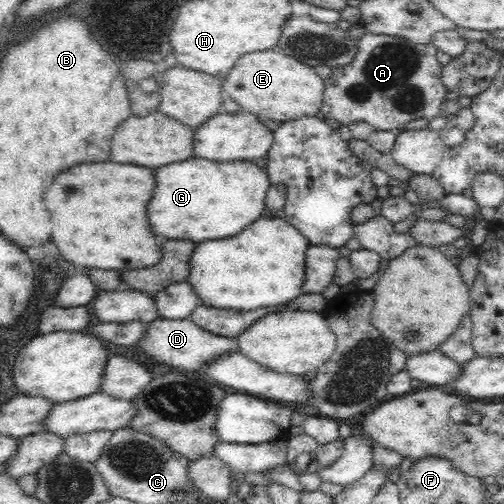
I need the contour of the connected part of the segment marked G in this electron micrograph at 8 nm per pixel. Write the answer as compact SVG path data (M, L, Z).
M194 157L154 171L156 188L152 204L148 204L148 220L158 236L172 240L202 242L238 234L261 217L271 186L268 172L252 161L216 162Z

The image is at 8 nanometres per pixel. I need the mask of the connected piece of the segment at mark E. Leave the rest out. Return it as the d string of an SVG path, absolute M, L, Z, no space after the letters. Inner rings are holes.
M270 49L240 56L221 80L221 90L235 100L244 112L254 114L261 120L286 122L302 116L320 115L324 81L310 65Z

